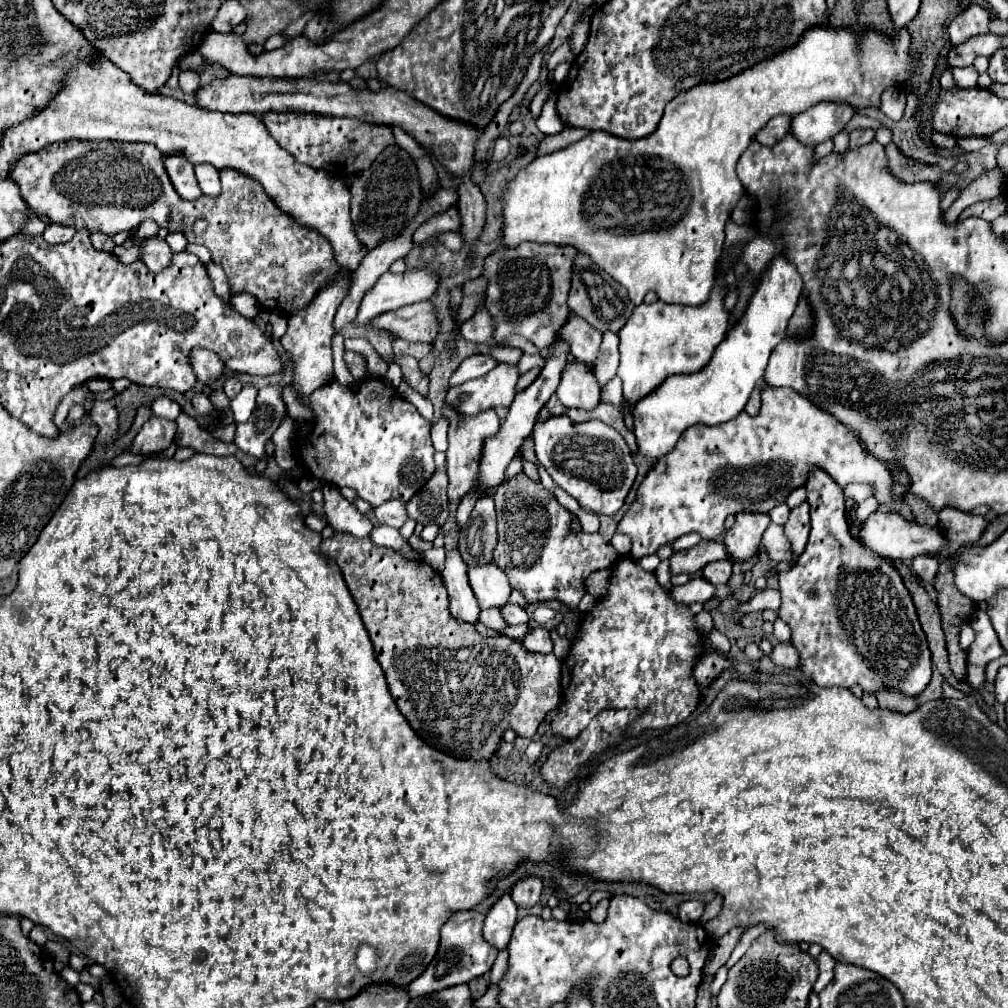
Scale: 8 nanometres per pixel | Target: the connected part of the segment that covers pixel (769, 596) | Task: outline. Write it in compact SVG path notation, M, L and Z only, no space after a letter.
M764 589L758 592L758 596L754 596L752 600L748 602L740 602L738 608L736 608L736 618L742 620L742 616L748 614L748 612L754 612L754 610L774 610L778 612L781 606L780 592L775 589Z

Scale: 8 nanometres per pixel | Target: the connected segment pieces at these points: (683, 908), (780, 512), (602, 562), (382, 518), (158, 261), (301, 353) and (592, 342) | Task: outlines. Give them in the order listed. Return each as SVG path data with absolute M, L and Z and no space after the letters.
M690 900L690 902L684 902L680 904L680 910L678 910L678 918L686 924L696 924L700 920L704 912L704 904L698 902L698 900Z
M778 504L776 508L772 508L772 510L770 510L770 518L772 518L772 522L774 522L774 524L786 524L788 514L790 514L788 504Z
M524 472L506 480L494 492L498 512L498 546L494 564L502 568L512 588L520 590L524 598L534 602L560 600L570 610L578 612L578 602L584 590L584 578L590 572L612 566L618 552L610 542L596 534L572 534L570 510L556 502L556 498L540 484L532 482Z
M388 500L386 504L374 508L374 514L380 524L388 524L394 528L402 528L402 524L408 520L406 504L400 500Z
M156 236L140 240L138 246L142 248L140 252L140 260L148 266L150 272L160 272L168 266L168 262L172 260L172 250L166 244L166 240L160 240Z
M342 270L338 274L338 278L320 292L320 296L316 296L312 300L312 304L296 314L292 314L288 318L288 330L286 334L280 338L284 350L292 356L294 362L294 376L292 376L292 386L298 392L298 396L308 398L314 390L322 388L324 384L328 384L334 378L334 370L332 370L332 338L334 338L334 314L344 298L344 292L348 290L348 280L350 280L350 272Z
M572 314L570 320L556 334L558 340L570 342L570 352L576 360L594 364L602 342L602 333L593 328L584 318Z

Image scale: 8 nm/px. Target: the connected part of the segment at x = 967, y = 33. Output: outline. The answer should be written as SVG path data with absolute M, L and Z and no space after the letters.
M972 4L968 10L958 14L950 24L948 24L948 36L952 44L964 42L972 36L986 34L988 32L988 22L990 22L990 12L978 4Z

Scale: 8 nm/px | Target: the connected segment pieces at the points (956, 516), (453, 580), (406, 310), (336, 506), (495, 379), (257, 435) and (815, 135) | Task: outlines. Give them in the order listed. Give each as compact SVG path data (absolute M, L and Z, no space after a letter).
M944 508L938 514L938 518L940 518L940 528L942 528L944 536L950 540L950 546L944 548L940 558L946 558L956 548L978 540L984 534L986 526L988 526L986 516L976 516L972 512L954 510L954 508Z
M458 546L446 550L446 568L442 572L442 580L448 588L452 616L474 624L480 608L468 582L468 564L462 560Z
M430 300L380 314L370 324L372 328L386 330L396 338L410 340L410 342L428 342L428 344L434 342L440 330L440 320Z
M326 484L322 488L324 492L324 510L326 510L326 518L328 524L336 530L336 532L348 532L356 538L366 538L374 524L370 522L370 518L362 512L358 512L340 492L336 486Z
M498 364L492 372L482 378L464 382L446 392L446 402L460 414L474 416L476 412L510 406L514 400L514 386L518 382L518 366Z
M266 386L258 392L256 410L252 412L250 420L244 424L236 424L236 446L252 454L256 458L266 458L264 444L274 434L274 430L282 424L286 418L288 408L282 398L282 386Z
M816 104L792 118L790 134L806 146L818 146L834 138L852 116L854 108L848 104Z

